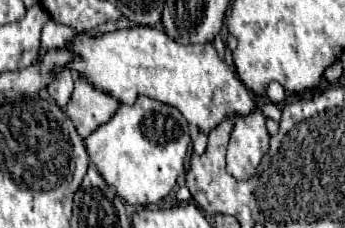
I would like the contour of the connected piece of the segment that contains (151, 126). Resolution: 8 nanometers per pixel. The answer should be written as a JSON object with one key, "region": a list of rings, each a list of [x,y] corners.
{"region":[[[139,96],[133,106],[121,104],[107,124],[85,138],[87,154],[105,182],[129,204],[141,206],[153,206],[173,190],[177,176],[183,172],[189,144],[189,124],[183,114],[147,96]]]}

